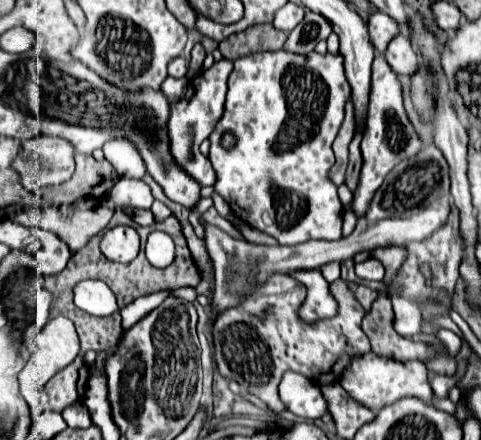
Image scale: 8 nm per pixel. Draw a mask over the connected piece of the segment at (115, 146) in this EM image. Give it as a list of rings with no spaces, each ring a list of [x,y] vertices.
[[[125,140],[107,142],[103,146],[103,154],[121,178],[143,178],[145,176],[145,164],[131,142],[125,142]]]

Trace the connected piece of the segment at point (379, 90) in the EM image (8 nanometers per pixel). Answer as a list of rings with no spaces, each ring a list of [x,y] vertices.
[[[383,54],[375,56],[373,60],[373,78],[371,78],[371,96],[369,96],[369,108],[367,108],[367,122],[361,142],[363,152],[363,168],[361,168],[361,180],[357,190],[353,192],[353,212],[357,218],[365,216],[369,212],[369,204],[377,192],[377,188],[383,184],[387,172],[395,168],[401,160],[407,160],[409,156],[415,156],[423,148],[423,142],[411,124],[405,108],[403,108],[403,86],[397,78],[397,74],[389,68]]]

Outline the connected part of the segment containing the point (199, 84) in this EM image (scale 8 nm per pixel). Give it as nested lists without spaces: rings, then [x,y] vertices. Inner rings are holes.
[[[223,58],[223,60],[215,62],[209,70],[205,70],[203,74],[199,74],[191,82],[191,92],[193,92],[191,96],[185,96],[183,100],[171,104],[171,118],[167,124],[169,126],[169,138],[171,138],[171,153],[175,161],[181,164],[181,168],[185,168],[203,186],[213,186],[217,182],[217,174],[215,174],[209,158],[205,158],[199,152],[199,144],[209,138],[215,124],[223,116],[227,78],[229,78],[231,70],[233,70],[231,60]]]

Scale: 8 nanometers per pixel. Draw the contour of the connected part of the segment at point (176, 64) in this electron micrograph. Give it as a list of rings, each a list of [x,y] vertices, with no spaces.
[[[183,56],[175,58],[171,64],[169,64],[169,76],[175,76],[175,78],[183,78],[187,74],[187,60]]]

